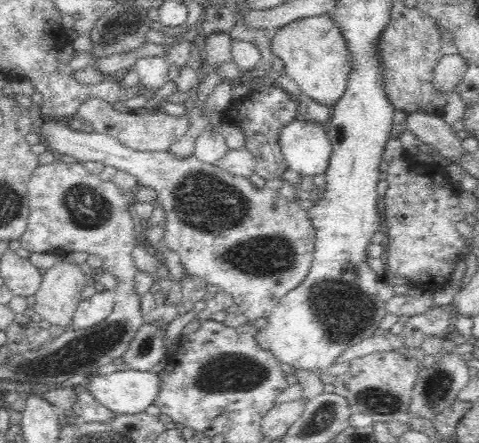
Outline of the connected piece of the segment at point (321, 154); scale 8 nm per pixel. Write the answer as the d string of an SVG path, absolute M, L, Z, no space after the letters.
M292 122L280 134L280 154L287 168L302 177L326 175L332 144L325 127L315 122Z

